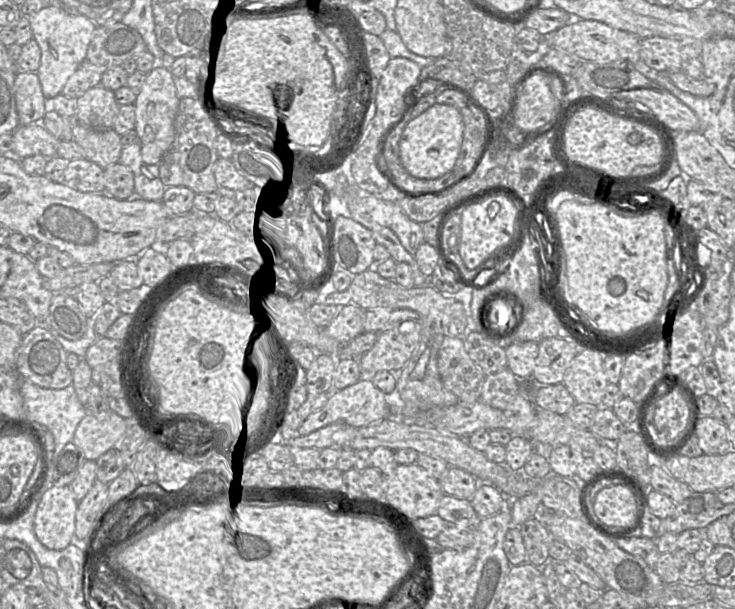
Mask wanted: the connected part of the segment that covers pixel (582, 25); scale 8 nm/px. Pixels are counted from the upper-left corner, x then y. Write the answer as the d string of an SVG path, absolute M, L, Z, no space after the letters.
M580 19L543 36L545 36L546 43L551 47L563 49L593 63L611 61L637 63L640 60L641 42L645 39L634 33L611 27L596 20L587 19Z

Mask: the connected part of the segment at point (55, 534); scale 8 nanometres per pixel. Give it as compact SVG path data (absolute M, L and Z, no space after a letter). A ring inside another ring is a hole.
M86 460L69 486L52 486L43 489L35 499L33 530L39 542L50 550L63 550L70 545L76 524L79 502L87 495L96 481L96 463Z

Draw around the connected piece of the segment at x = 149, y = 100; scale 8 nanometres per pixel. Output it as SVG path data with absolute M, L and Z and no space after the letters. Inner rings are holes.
M161 66L153 68L148 73L134 104L135 131L140 141L142 159L146 165L158 165L171 146L178 102L171 71Z

